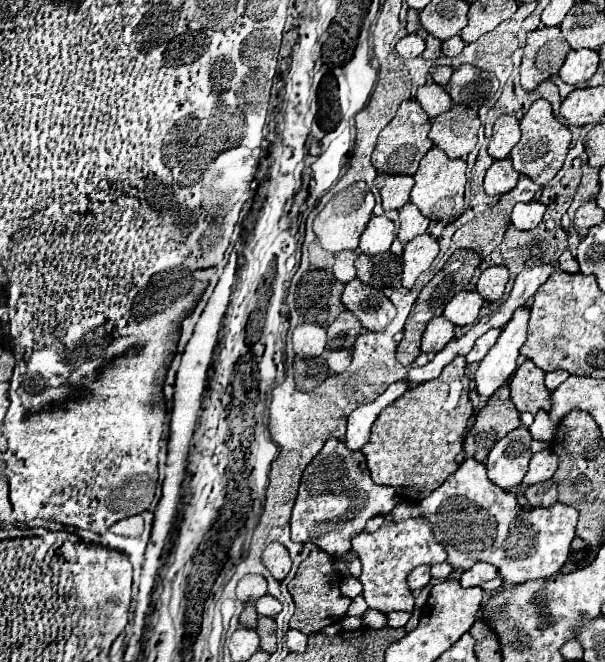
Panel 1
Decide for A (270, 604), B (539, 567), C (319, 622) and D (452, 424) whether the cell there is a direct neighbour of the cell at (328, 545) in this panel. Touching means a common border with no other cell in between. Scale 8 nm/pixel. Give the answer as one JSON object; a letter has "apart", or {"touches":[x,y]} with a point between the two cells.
{"A":"apart","B":{"touches":[392,509]},"C":{"touches":[326,552]},"D":{"touches":[376,482]}}

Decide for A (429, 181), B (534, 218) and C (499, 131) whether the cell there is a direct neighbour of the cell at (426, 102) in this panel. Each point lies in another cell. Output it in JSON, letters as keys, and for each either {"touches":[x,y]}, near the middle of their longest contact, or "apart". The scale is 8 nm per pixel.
{"A":"apart","B":"apart","C":"apart"}

